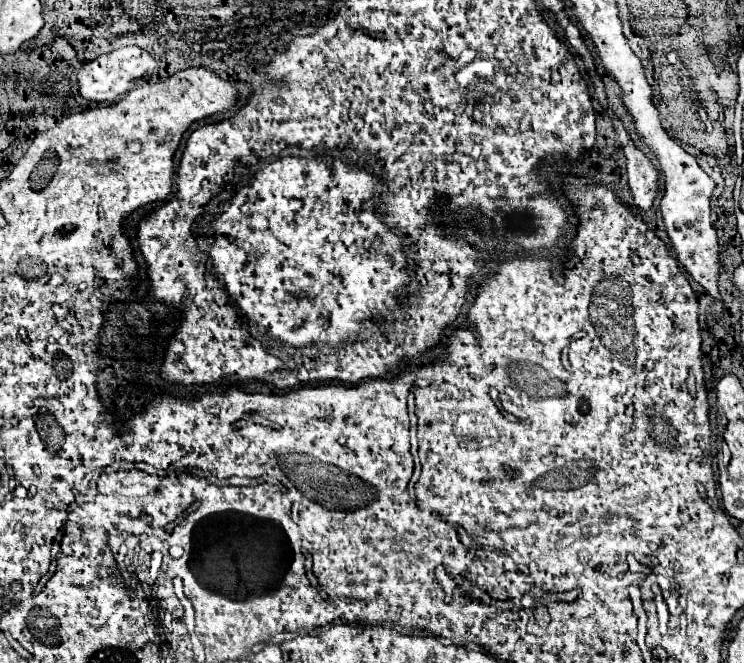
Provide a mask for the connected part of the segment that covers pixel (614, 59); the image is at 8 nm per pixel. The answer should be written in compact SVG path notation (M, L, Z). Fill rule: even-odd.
M608 32L608 40L600 40L600 36L596 36L596 40L592 40L592 42L596 46L596 52L598 52L606 72L610 76L614 76L616 82L620 84L624 104L628 106L628 110L636 122L638 134L644 138L644 142L650 146L650 150L656 152L656 156L658 156L658 164L660 164L660 170L664 174L664 184L666 184L666 192L664 192L664 198L660 202L660 210L662 210L666 232L670 236L676 258L688 270L688 274L700 286L704 286L704 290L710 296L714 296L716 300L722 300L720 290L718 290L720 242L718 242L718 234L716 234L716 228L712 224L712 218L710 218L710 194L714 190L714 182L698 166L694 156L684 152L682 146L678 146L664 132L664 128L660 124L658 110L652 104L652 88L646 82L642 64L636 58L636 54L630 50L628 40L624 36L612 36L612 32Z

